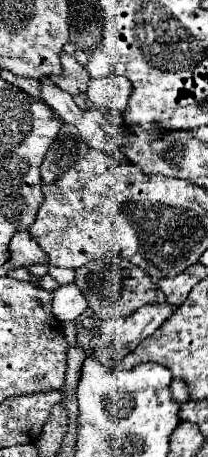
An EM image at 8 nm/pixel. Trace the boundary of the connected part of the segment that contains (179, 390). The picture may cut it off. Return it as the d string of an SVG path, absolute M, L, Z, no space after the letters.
M173 378L171 382L171 392L173 392L173 398L179 402L179 404L185 404L189 400L189 390L187 390L187 384L183 382L183 378Z

